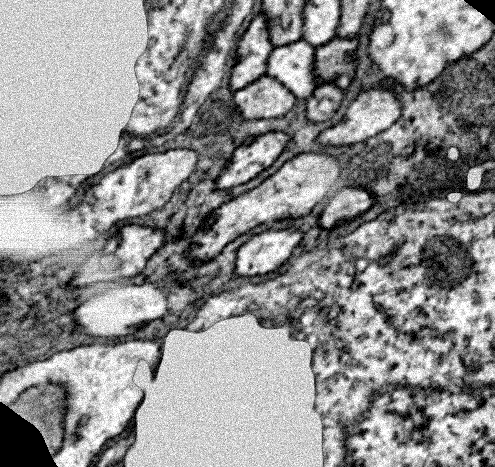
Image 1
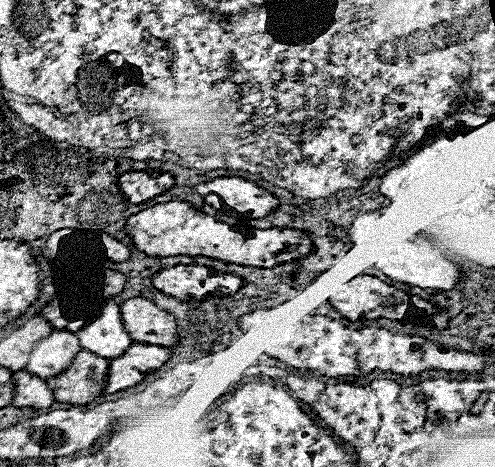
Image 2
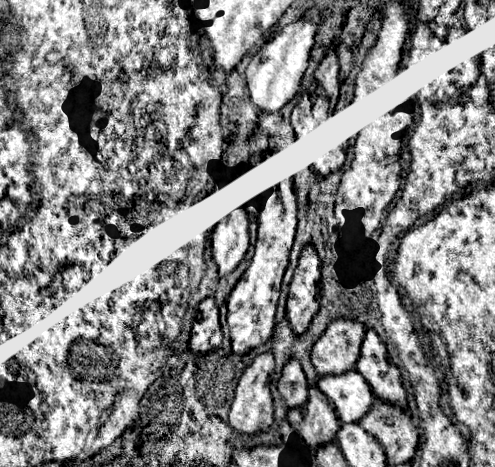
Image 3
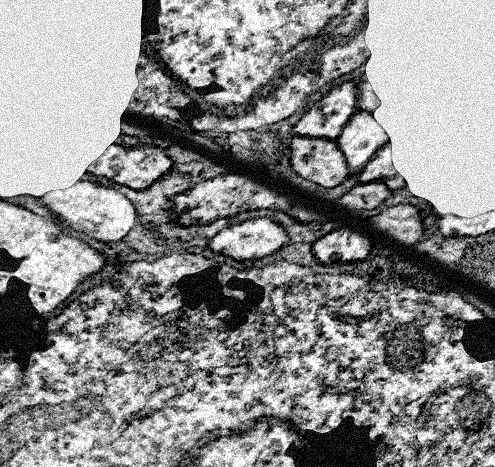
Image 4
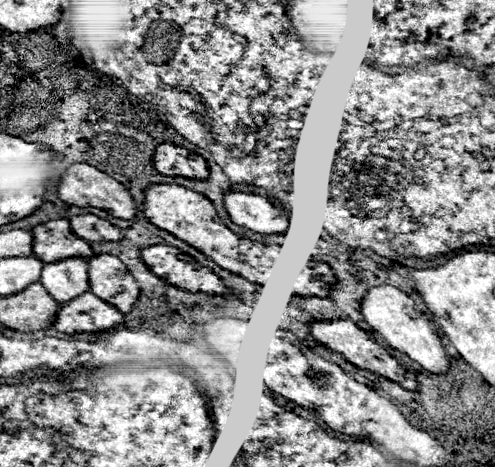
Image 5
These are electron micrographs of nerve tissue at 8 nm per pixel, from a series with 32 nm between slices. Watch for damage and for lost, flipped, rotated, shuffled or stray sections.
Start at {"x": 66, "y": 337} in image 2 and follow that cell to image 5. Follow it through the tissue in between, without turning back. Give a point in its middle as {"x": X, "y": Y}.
{"x": 7, "y": 276}

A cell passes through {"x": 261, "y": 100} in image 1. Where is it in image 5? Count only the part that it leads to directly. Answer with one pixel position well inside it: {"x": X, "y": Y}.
{"x": 108, "y": 279}

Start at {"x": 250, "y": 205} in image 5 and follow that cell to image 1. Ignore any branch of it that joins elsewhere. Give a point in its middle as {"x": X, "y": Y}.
{"x": 263, "y": 252}

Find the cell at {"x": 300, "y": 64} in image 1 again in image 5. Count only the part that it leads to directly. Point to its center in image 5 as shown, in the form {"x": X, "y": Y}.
{"x": 64, "y": 280}

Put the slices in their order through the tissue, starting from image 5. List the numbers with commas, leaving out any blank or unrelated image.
5, 4, 3, 2, 1

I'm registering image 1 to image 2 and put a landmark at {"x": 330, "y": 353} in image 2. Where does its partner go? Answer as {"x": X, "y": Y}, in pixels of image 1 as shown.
{"x": 122, "y": 189}

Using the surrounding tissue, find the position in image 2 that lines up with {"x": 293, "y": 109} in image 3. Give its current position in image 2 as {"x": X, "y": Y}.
{"x": 375, "y": 277}

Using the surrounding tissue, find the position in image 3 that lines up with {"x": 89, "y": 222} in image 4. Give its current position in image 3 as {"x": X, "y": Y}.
{"x": 267, "y": 57}

